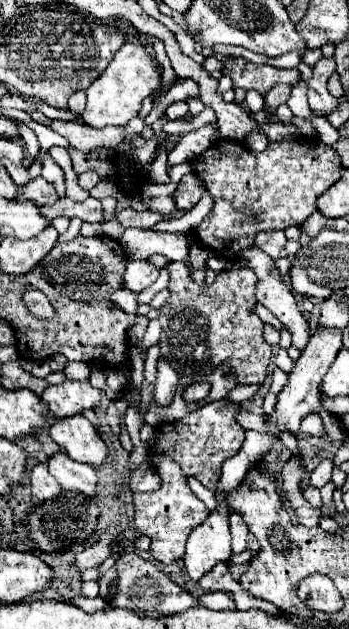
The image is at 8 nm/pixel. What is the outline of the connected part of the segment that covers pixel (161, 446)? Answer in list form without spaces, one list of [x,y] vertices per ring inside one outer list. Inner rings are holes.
[[[228,399],[208,403],[194,413],[162,423],[154,429],[156,449],[148,449],[152,467],[162,479],[162,487],[154,493],[134,493],[134,525],[152,539],[150,553],[160,563],[172,563],[184,557],[188,535],[208,517],[206,505],[190,491],[188,477],[196,477],[206,489],[216,491],[220,467],[224,459],[236,455],[244,443],[244,429],[236,421],[238,403]]]

